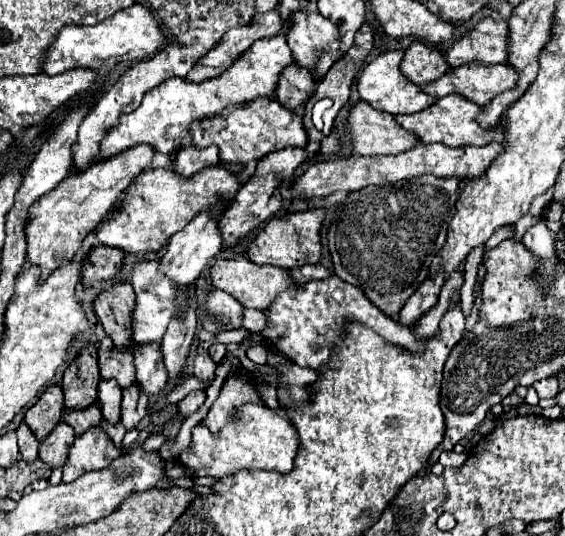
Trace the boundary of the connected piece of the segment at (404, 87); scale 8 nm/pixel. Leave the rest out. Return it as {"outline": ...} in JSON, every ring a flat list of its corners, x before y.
{"outline":[[389,51,389,53,383,53,379,55,377,59,373,59,361,73,359,77,359,83,357,83,357,89,359,89,359,95,363,101,367,101,371,107,375,109,381,109,381,111,387,111,391,115,409,115,409,113,417,113,417,111,423,111,427,107,431,107,437,99,427,95,421,85,409,81,403,71,401,71,401,61,405,57,405,51]]}

